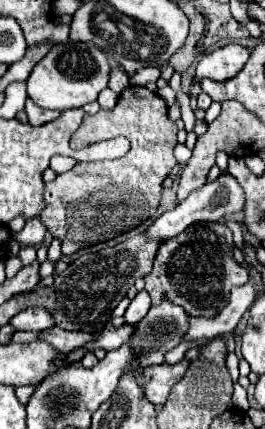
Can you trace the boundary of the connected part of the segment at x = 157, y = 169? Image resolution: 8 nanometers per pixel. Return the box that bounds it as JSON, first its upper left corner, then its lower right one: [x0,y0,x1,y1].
[39,86,177,254]

